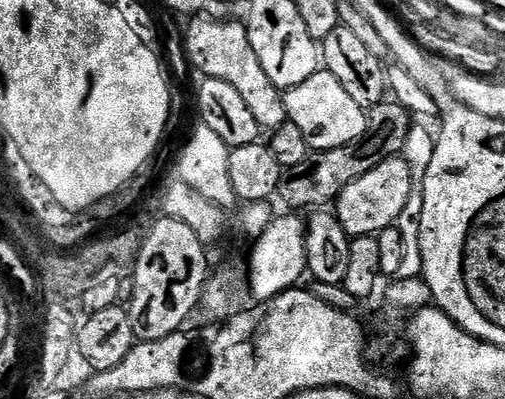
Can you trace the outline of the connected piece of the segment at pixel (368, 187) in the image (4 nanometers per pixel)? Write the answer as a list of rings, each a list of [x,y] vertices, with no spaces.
[[[407,158],[387,159],[342,189],[334,204],[334,214],[349,237],[379,236],[381,231],[393,226],[397,222],[396,218],[407,209],[408,202],[412,199],[412,186],[414,180]]]

